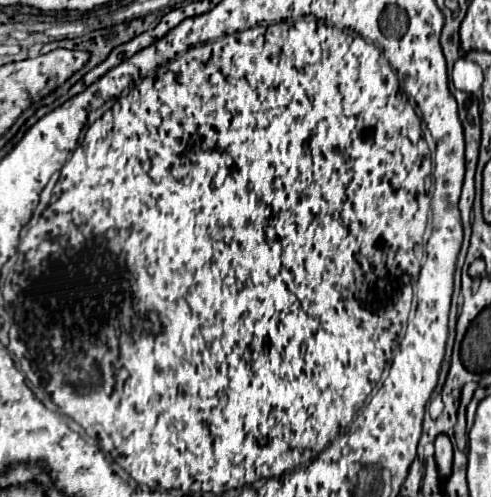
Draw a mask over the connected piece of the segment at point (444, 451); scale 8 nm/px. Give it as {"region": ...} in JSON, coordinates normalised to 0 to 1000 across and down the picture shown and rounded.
{"region":[[[898,873],[886,885],[886,930],[890,930],[890,950],[894,950],[894,966],[906,966],[919,958],[919,930],[923,930],[923,901],[919,901],[919,885]]]}

